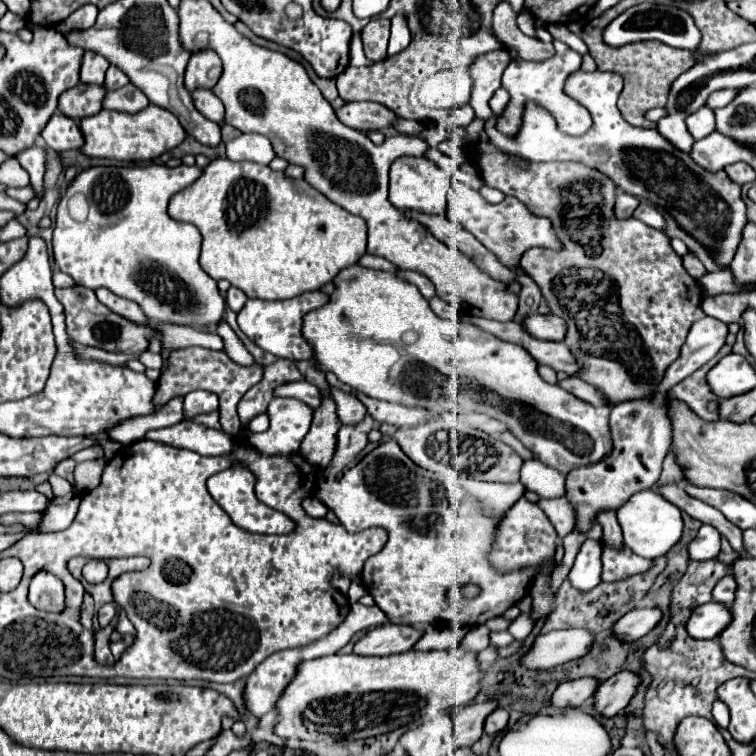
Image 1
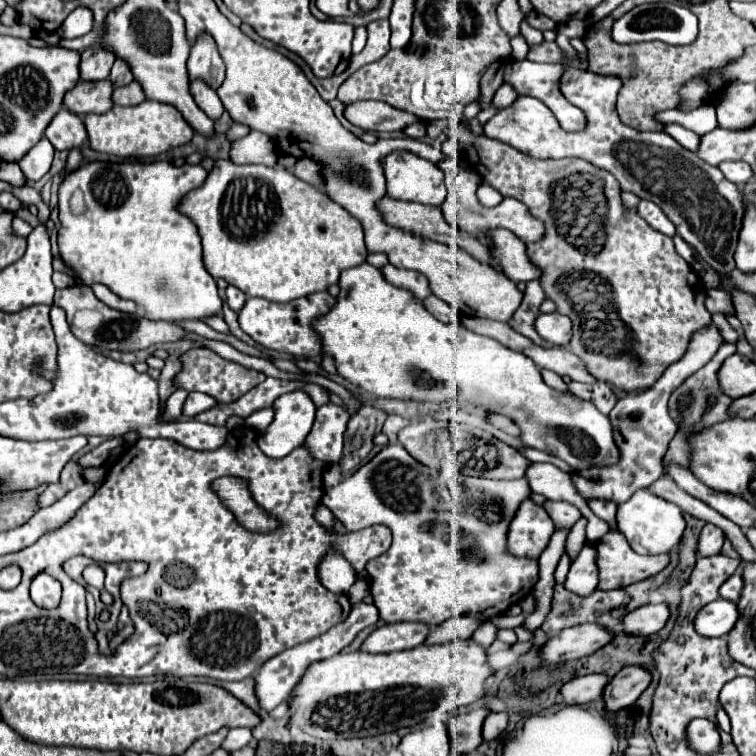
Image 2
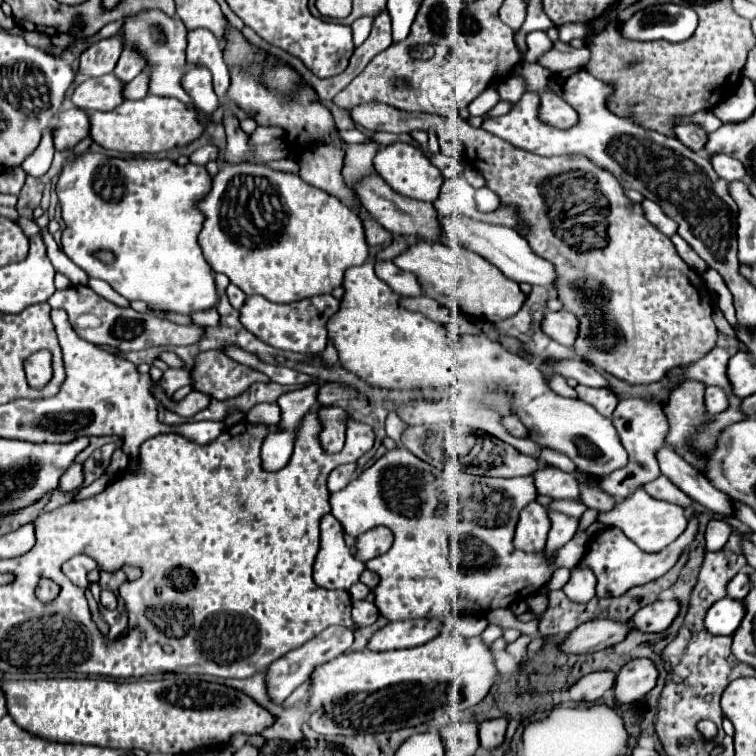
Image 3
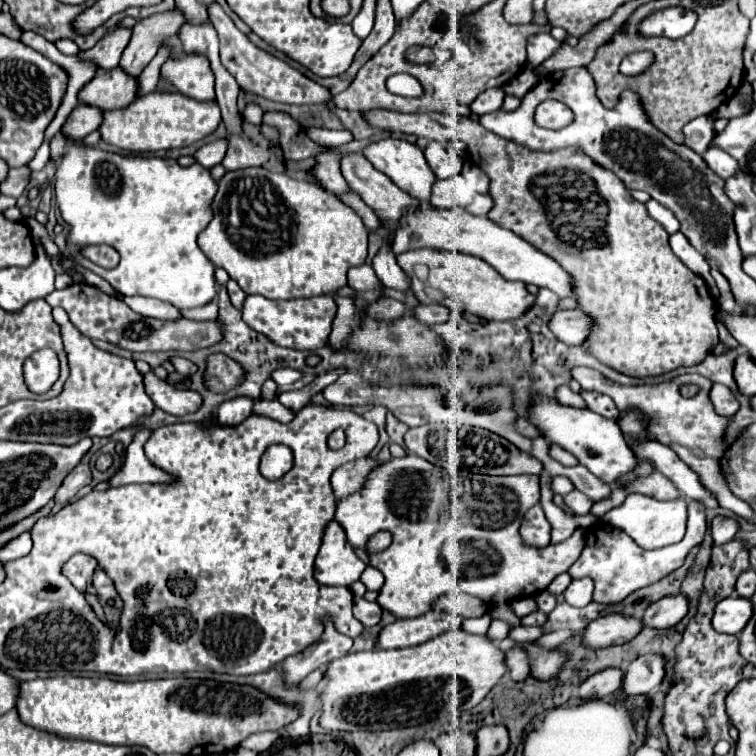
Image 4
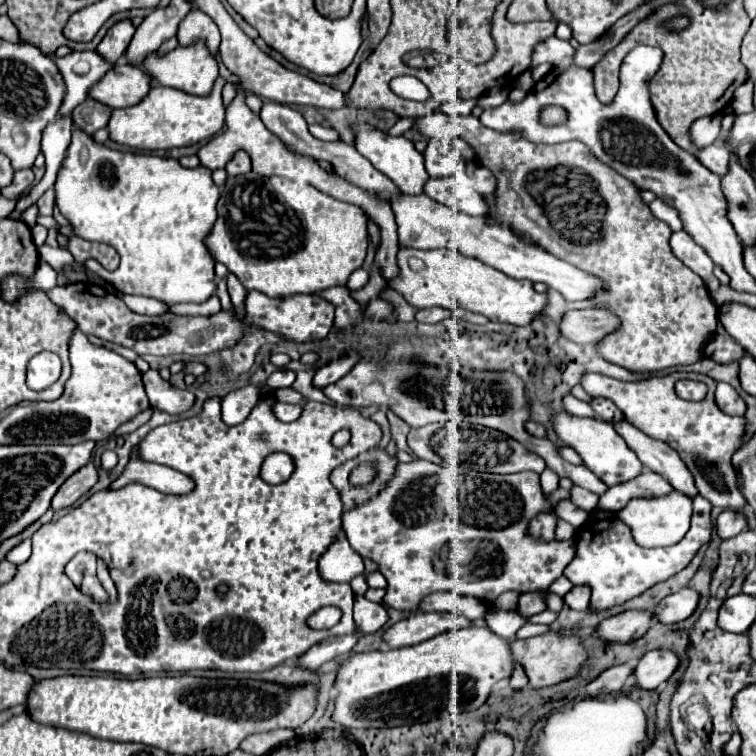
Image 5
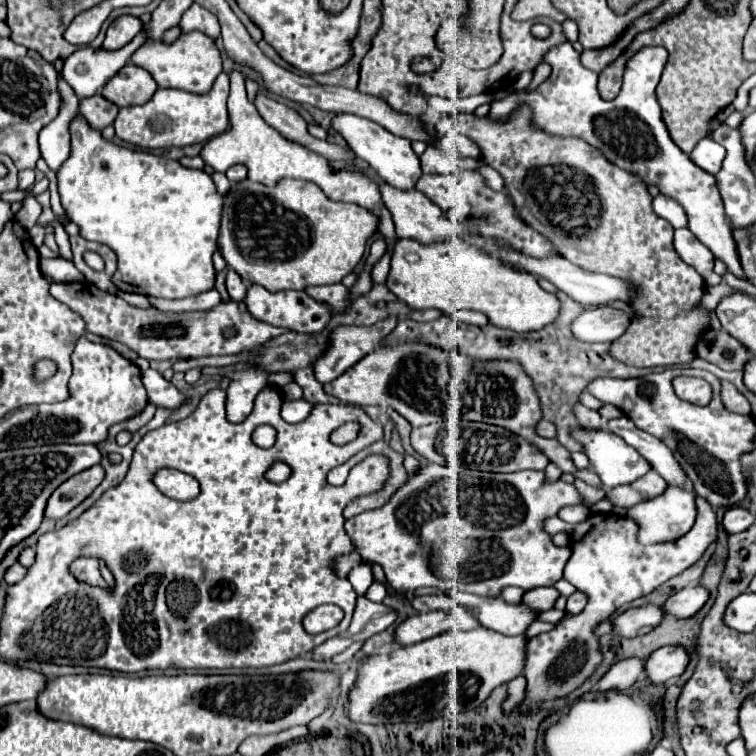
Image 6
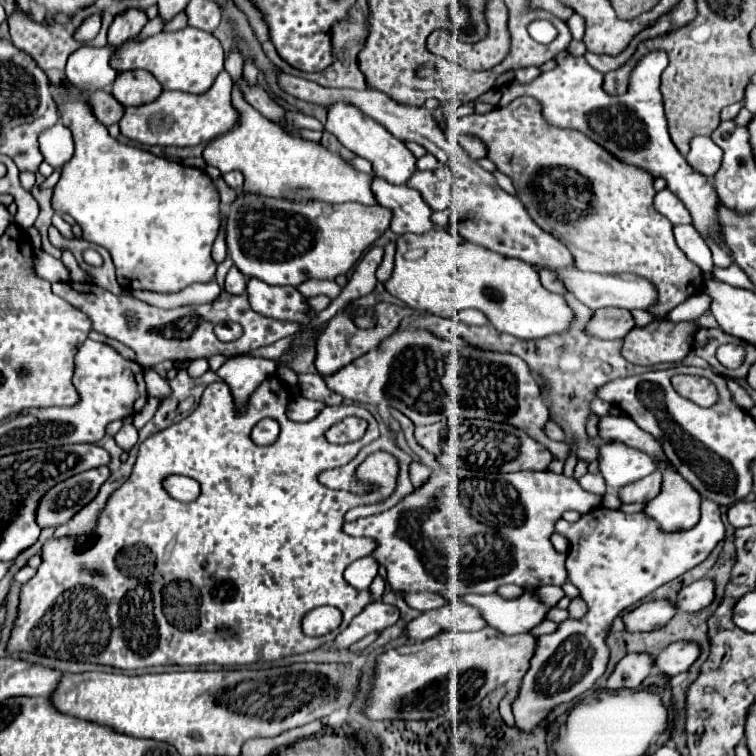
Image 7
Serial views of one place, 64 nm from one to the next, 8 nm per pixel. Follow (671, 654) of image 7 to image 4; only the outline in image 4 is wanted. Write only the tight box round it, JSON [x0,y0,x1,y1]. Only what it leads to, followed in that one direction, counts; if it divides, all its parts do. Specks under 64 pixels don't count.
[622,654,666,694]

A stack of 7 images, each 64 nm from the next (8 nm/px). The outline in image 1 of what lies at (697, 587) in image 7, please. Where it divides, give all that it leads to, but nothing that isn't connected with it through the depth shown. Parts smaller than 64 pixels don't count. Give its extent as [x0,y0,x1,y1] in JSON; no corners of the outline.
[614,608,662,642]

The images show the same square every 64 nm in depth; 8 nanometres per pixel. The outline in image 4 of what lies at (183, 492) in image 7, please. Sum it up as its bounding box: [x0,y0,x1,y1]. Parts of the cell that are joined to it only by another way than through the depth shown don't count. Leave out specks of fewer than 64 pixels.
[110,428,174,486]

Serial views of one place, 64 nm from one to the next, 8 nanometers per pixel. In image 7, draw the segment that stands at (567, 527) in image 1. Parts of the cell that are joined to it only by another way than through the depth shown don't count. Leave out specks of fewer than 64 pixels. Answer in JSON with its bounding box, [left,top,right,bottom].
[580,474,606,496]

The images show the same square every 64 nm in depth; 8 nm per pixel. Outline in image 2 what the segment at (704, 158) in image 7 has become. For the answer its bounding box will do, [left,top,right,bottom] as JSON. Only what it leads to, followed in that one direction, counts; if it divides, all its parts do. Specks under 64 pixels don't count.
[718,162,752,186]

